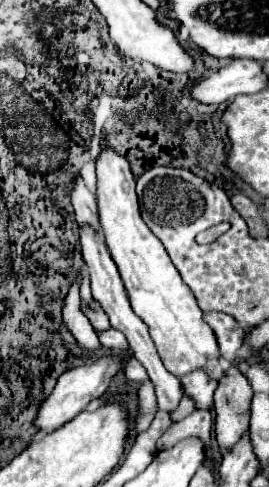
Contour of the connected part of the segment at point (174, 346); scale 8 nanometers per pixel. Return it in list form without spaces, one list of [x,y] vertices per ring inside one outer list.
[[[104,132],[98,134],[98,144],[100,144],[100,154],[96,158],[96,174],[98,174],[100,226],[108,250],[128,290],[132,310],[150,328],[150,336],[166,370],[170,370],[178,378],[182,378],[192,370],[204,370],[212,380],[220,382],[226,376],[226,364],[222,366],[222,356],[214,330],[204,322],[204,312],[200,310],[192,290],[182,282],[162,242],[144,224],[140,216],[138,196],[134,190],[136,180],[130,172],[128,160],[124,156],[118,156],[104,142]]]

